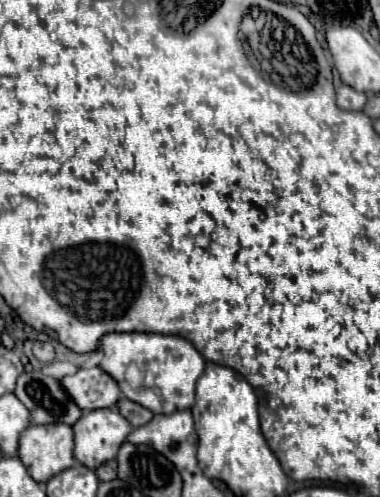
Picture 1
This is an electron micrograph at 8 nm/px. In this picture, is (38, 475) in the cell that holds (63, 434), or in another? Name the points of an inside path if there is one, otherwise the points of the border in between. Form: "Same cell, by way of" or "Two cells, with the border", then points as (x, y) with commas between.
Same cell, by way of (53, 441)

